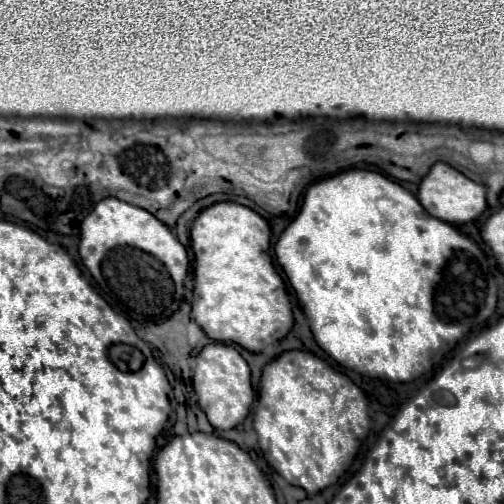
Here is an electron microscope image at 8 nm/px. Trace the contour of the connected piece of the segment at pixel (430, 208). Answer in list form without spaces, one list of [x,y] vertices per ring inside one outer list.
[[[435,162],[431,166],[429,174],[421,180],[417,198],[421,200],[421,206],[431,216],[437,216],[439,220],[445,220],[449,224],[465,224],[465,222],[471,222],[471,220],[479,218],[483,214],[483,210],[487,208],[485,186],[481,186],[481,184],[465,178],[461,172],[457,172],[455,168],[451,168],[445,162]]]

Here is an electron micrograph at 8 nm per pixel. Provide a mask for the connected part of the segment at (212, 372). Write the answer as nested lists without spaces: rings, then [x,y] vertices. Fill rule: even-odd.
[[[221,342],[207,344],[195,356],[193,390],[197,394],[197,402],[201,410],[207,414],[213,428],[219,428],[219,430],[231,430],[239,426],[247,418],[249,406],[253,402],[251,372],[245,358],[233,346],[227,346]]]

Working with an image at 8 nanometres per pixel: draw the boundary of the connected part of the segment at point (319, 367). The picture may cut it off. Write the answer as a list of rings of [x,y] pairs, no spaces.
[[[287,350],[265,364],[259,382],[259,408],[253,416],[253,428],[259,438],[259,448],[275,472],[289,484],[301,486],[307,492],[321,492],[335,484],[358,454],[362,440],[357,432],[369,432],[369,402],[363,390],[343,372],[337,372],[323,358],[305,350]]]

